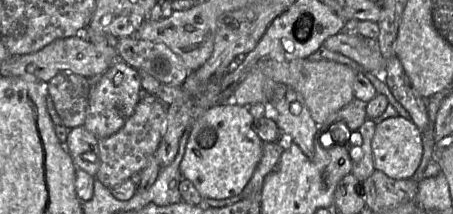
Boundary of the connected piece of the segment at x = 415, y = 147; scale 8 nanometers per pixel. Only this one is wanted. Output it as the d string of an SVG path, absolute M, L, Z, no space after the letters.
M388 118L376 126L372 152L376 170L393 179L412 178L424 152L421 131L411 120Z

